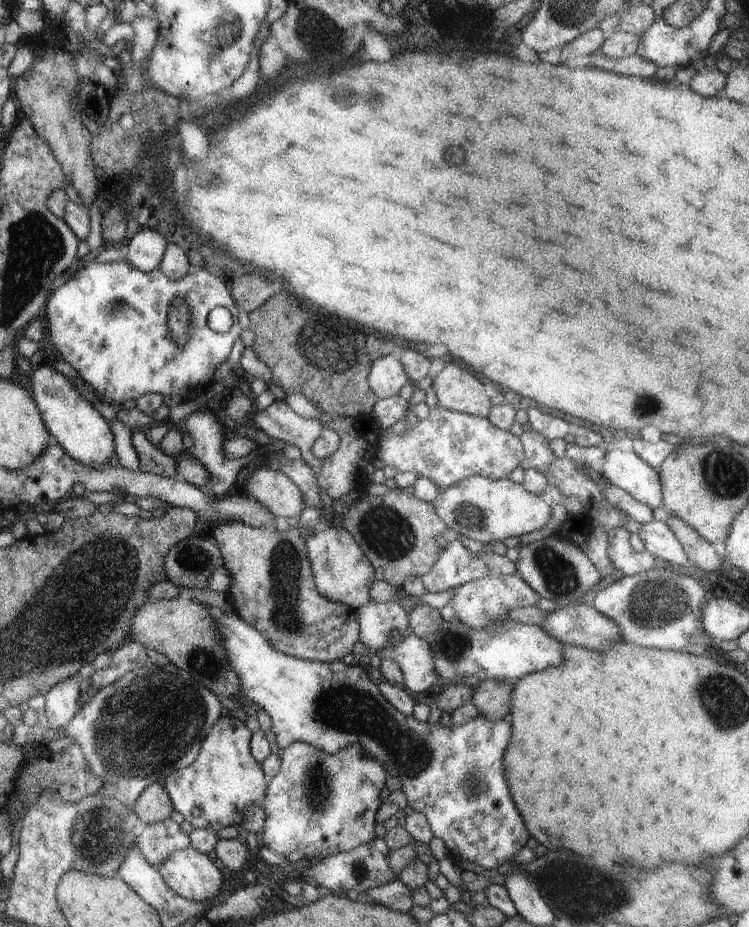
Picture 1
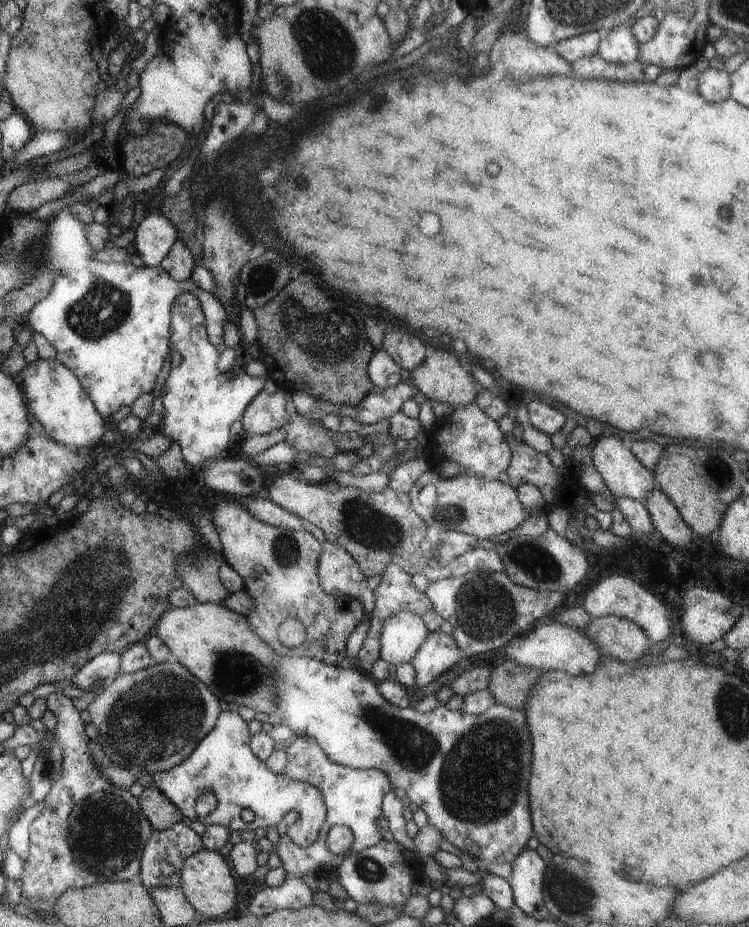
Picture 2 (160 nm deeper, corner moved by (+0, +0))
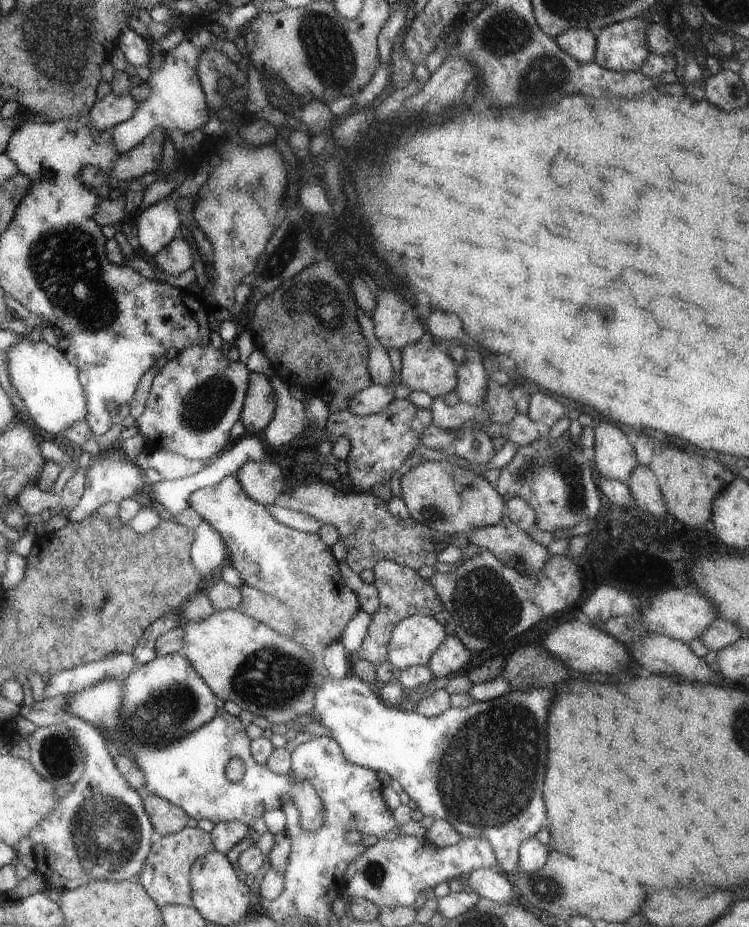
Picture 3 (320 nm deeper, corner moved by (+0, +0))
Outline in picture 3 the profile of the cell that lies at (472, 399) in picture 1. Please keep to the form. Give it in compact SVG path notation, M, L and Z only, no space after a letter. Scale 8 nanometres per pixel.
M420 340L400 350L401 366L396 382L411 391L421 391L431 398L443 397L455 386L455 362L433 346Z

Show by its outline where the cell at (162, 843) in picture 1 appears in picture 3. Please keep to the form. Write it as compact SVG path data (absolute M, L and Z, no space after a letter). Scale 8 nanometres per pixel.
M183 827L176 833L160 836L151 843L149 854L138 872L138 884L151 897L158 909L165 905L191 907L189 871L190 866L205 853L213 851L210 834L199 827Z

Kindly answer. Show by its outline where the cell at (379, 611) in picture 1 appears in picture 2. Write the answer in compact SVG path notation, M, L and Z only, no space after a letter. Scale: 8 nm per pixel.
M411 611L394 612L379 631L379 659L395 666L409 663L429 633L420 616Z

